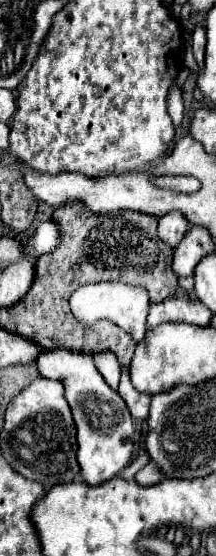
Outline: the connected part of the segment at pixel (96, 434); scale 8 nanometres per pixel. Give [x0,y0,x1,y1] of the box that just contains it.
[37,349,135,485]

